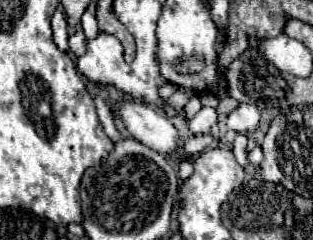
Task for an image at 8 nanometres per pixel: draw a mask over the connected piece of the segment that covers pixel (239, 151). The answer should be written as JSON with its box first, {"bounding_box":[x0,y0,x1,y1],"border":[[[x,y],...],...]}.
{"bounding_box":[232,134,250,168],"border":[[[240,134],[240,136],[234,138],[234,148],[232,148],[232,152],[234,152],[234,156],[236,156],[236,160],[238,160],[240,166],[246,168],[246,166],[250,164],[250,160],[248,160],[248,150],[246,150],[246,136],[244,136],[244,134]]]}

